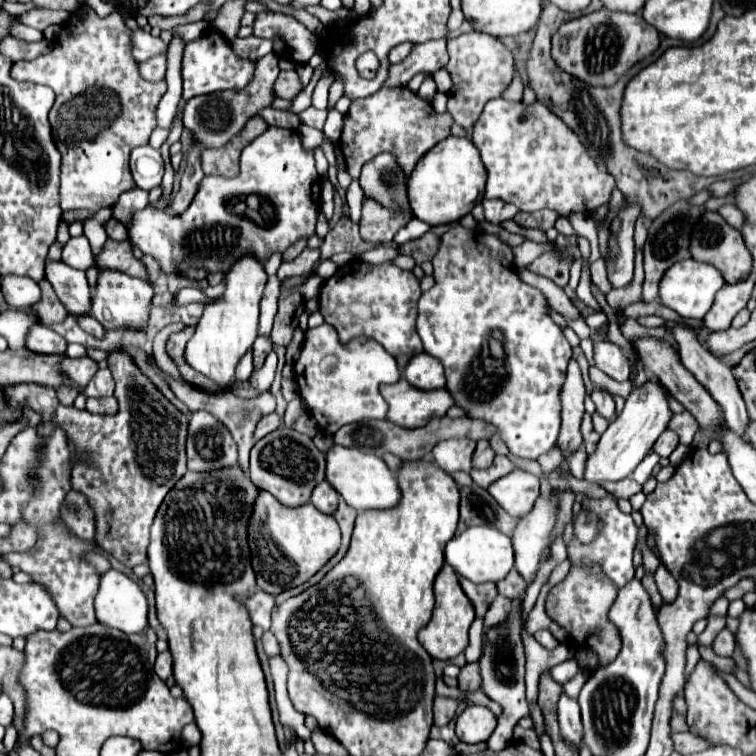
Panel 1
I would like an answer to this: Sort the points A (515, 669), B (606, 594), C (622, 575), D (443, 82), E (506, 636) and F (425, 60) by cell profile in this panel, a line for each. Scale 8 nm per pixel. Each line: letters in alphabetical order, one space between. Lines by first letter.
A E
B
C
D
F

